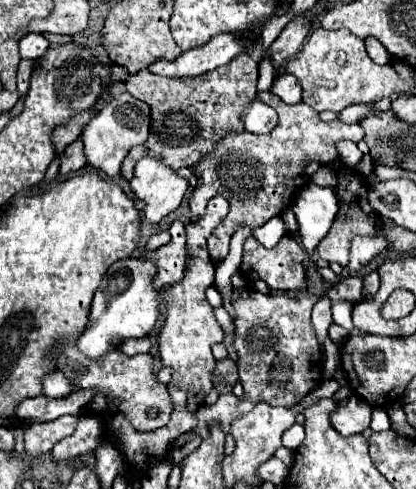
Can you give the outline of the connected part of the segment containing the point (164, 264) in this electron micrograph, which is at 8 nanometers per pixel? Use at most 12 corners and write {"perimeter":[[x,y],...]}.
{"perimeter":[[174,221],[170,243],[146,255],[158,287],[180,281],[186,259],[184,225]]}

